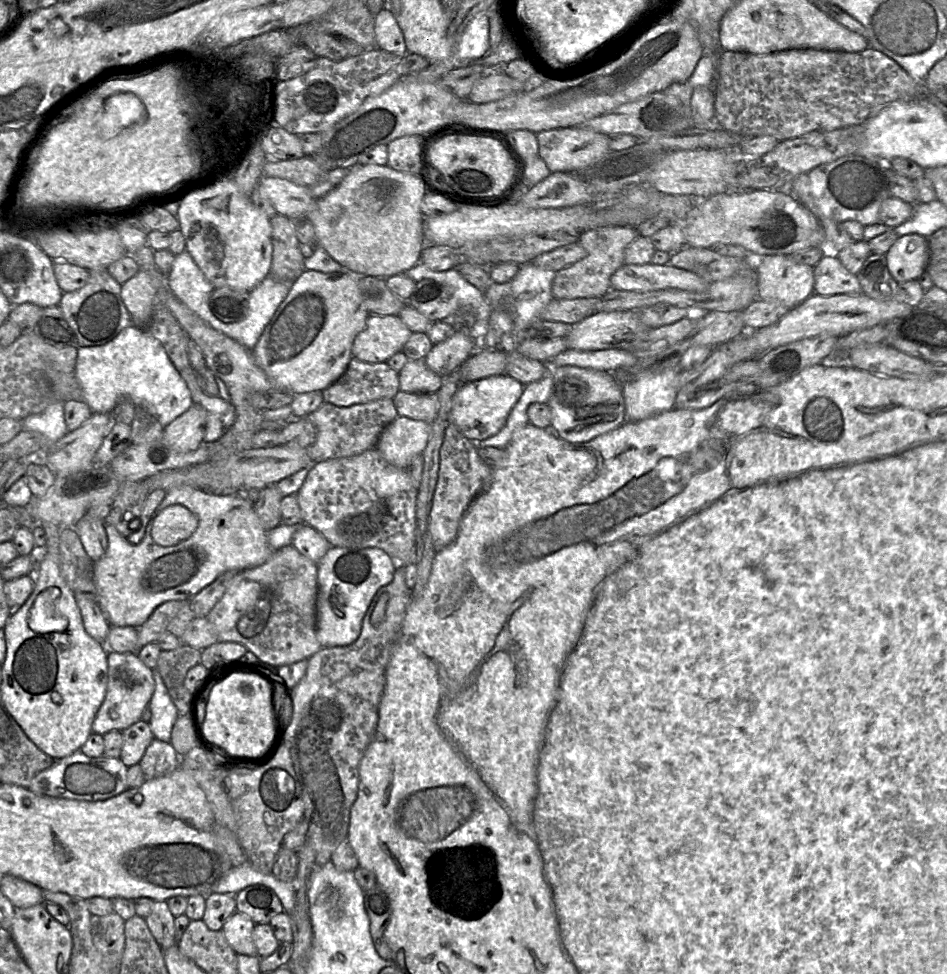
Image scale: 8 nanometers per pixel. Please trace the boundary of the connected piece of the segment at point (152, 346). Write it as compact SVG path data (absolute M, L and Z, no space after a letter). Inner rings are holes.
M132 324L103 345L78 346L75 375L81 388L81 399L93 413L113 413L120 401L129 399L136 406L145 408L165 427L194 403L187 383L171 362L161 342Z

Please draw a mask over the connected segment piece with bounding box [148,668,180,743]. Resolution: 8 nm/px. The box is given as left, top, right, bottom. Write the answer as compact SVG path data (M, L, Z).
M156 668L153 669L153 678L155 691L148 705L152 712L149 726L154 739L170 743L172 728L180 714Z

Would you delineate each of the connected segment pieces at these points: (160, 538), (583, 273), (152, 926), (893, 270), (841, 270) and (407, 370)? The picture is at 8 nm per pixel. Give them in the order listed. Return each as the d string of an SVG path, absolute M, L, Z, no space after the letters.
M171 505L154 517L152 537L160 546L173 546L188 539L198 527L198 517L182 505Z
M605 226L583 233L579 242L586 250L586 256L579 262L556 273L551 292L556 299L578 299L599 297L611 289L610 279L616 270L625 264L626 248L639 237L637 227Z
M154 901L150 914L145 918L151 933L162 949L177 943L174 919L167 901Z
M919 234L899 236L885 256L888 269L898 283L917 280L929 262L928 239Z
M825 250L824 256L813 268L814 293L821 296L861 294L856 274L849 272L834 251Z
M423 359L409 360L398 375L400 391L416 394L438 392L444 379L430 370Z

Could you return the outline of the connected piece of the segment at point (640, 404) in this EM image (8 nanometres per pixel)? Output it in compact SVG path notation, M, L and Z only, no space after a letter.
M678 368L645 369L622 386L626 421L640 421L675 408Z

